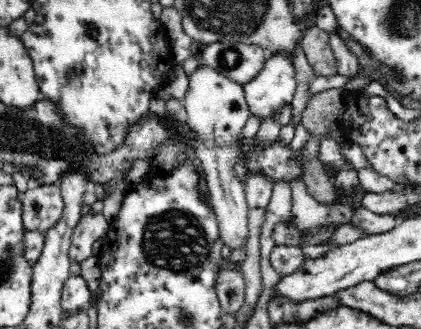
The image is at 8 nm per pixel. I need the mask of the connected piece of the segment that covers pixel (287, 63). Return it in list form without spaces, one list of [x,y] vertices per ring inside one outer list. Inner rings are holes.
[[[274,53],[267,58],[262,70],[250,82],[243,85],[250,115],[259,117],[262,122],[268,116],[279,112],[284,105],[290,104],[297,87],[295,78],[294,63],[286,53]]]

